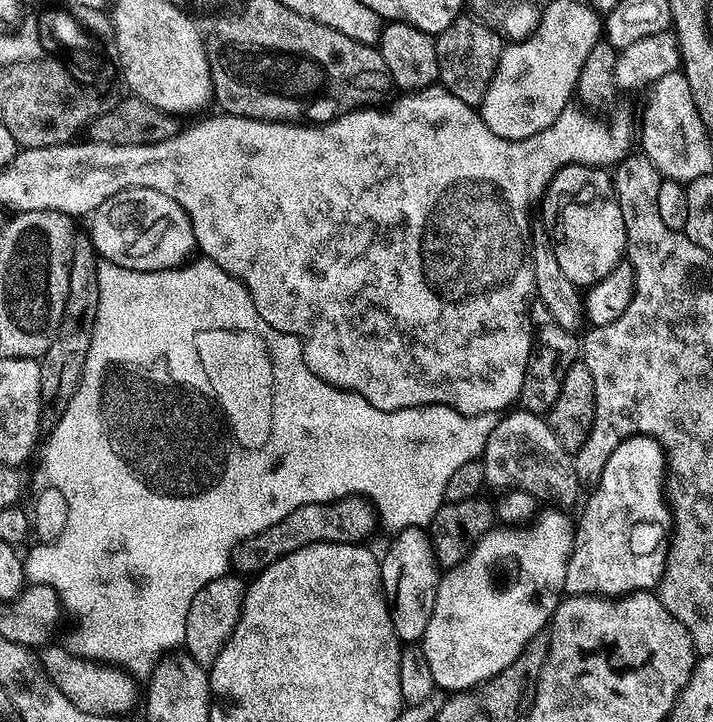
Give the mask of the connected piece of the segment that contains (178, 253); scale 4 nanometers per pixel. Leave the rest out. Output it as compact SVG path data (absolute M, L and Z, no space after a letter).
M128 188L111 196L91 213L91 220L90 235L97 253L107 263L130 270L161 272L163 268L175 268L196 248L192 223L182 206L153 188Z

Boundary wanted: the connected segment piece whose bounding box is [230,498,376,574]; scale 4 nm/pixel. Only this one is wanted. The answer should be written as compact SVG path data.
M345 498L330 504L307 504L274 522L274 526L266 526L258 534L240 541L232 549L230 564L237 573L255 574L266 570L274 562L278 562L286 554L294 550L302 550L307 544L347 544L360 542L364 535L375 526L373 509L360 498Z

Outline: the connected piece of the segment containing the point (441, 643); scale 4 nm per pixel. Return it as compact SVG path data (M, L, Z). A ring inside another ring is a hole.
M541 511L535 523L521 530L493 527L481 536L462 563L455 564L441 575L438 594L434 598L434 614L430 614L430 626L426 626L422 641L426 662L430 662L430 674L434 674L437 689L455 694L483 684L506 670L506 666L522 654L534 634L549 627L564 592L566 566L574 535L573 523L552 512L555 511Z

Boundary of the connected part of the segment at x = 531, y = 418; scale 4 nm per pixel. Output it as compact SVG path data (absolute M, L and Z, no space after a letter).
M512 410L501 415L484 441L482 463L485 485L489 489L528 491L536 501L546 502L548 506L561 504L568 508L575 502L576 495L582 492L572 462L569 449L558 442L547 419L534 412Z

